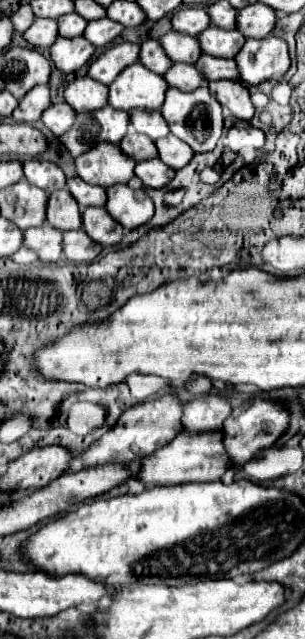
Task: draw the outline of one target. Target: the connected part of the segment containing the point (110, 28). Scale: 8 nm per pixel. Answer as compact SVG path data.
M104 17L104 19L98 19L98 21L90 21L86 25L84 37L90 43L94 43L94 47L106 47L108 43L112 43L122 33L122 29L124 27L120 23L114 23L108 17Z

